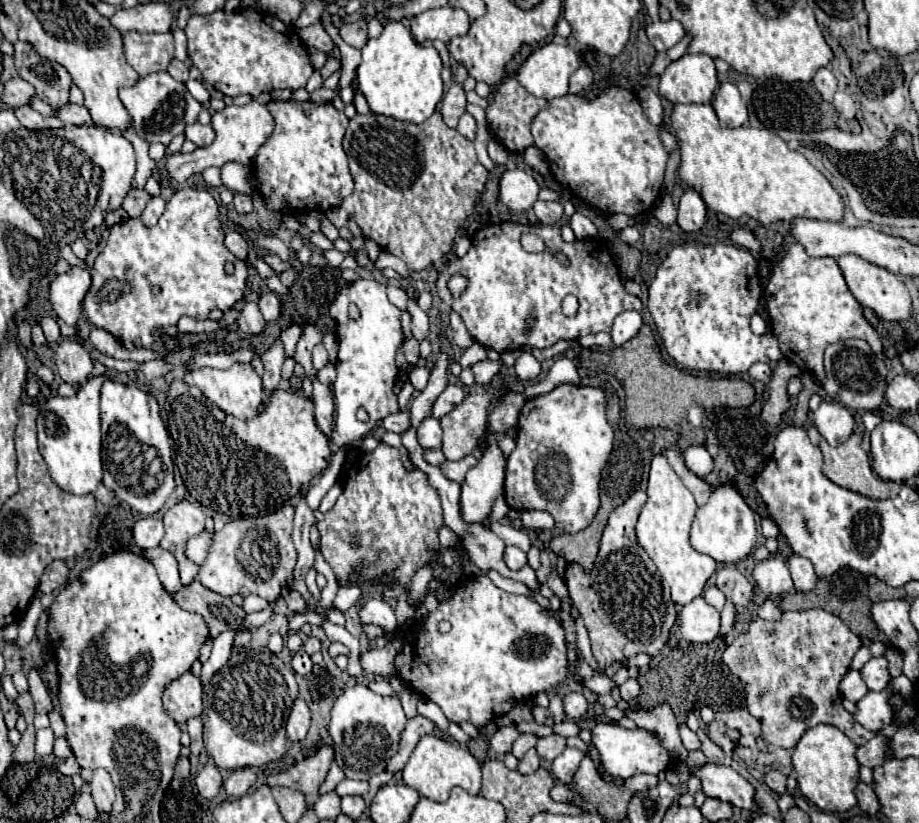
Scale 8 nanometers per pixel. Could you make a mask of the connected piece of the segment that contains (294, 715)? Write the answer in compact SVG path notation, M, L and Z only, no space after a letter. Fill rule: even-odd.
M295 699L291 715L287 719L287 737L291 741L303 741L311 723L311 711L303 699Z

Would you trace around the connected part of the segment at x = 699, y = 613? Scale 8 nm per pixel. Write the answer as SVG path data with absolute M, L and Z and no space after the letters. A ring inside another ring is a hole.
M697 597L679 613L679 627L689 643L711 643L719 631L719 611Z

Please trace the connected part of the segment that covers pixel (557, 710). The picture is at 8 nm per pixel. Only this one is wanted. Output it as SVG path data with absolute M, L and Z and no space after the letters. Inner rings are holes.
M553 695L553 697L551 697L549 711L555 715L555 721L557 721L557 723L561 723L561 721L565 719L565 713L563 713L563 695Z

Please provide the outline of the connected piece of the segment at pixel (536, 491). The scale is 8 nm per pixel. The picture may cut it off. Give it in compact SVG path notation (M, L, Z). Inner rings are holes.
M559 385L551 393L525 401L519 413L517 447L507 457L505 467L505 499L515 509L543 509L553 515L555 525L567 533L577 533L591 525L599 509L599 481L601 471L613 449L613 429L607 423L607 395L597 387Z

